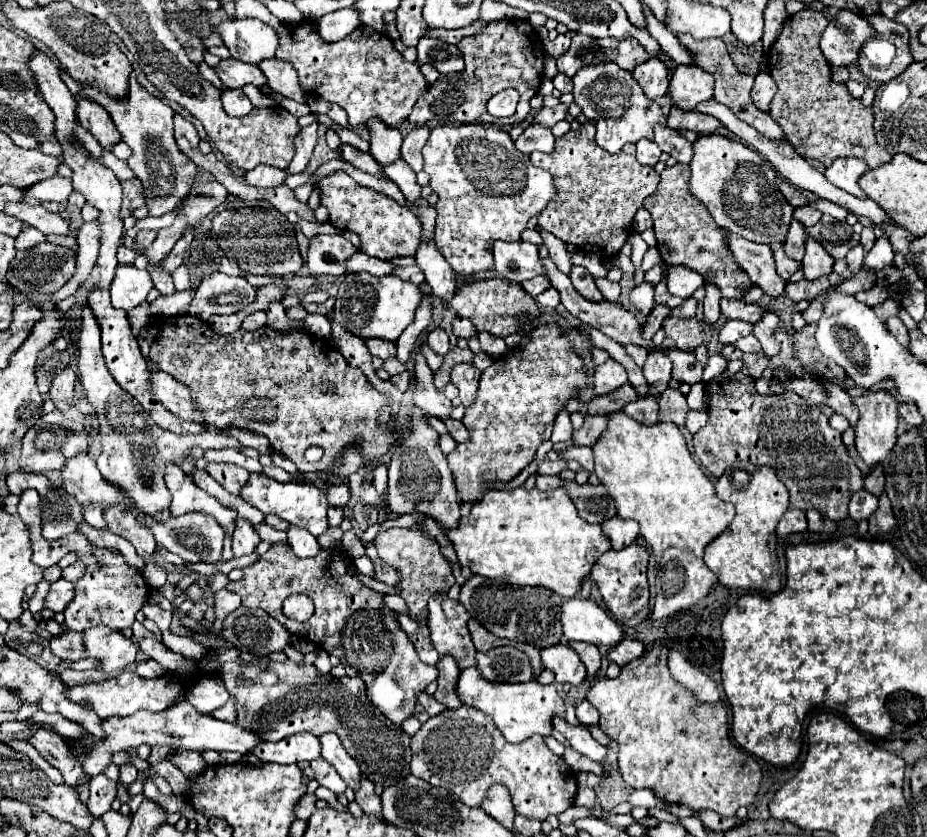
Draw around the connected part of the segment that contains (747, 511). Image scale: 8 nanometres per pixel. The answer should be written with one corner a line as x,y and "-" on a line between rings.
736,462
716,482
716,496
734,504
736,516
730,526
704,550
706,566
718,574
724,588
760,590
776,594
780,578
776,568
776,524
788,510
788,490
768,466
754,466
750,462

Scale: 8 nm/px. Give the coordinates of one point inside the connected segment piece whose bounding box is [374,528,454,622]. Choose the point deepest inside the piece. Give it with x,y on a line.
424,571

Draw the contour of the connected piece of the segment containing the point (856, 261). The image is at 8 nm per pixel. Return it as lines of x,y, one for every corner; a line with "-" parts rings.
856,244
854,248
848,250
848,254
846,254
846,262
848,262
848,266
850,266
852,272
858,272
858,270
862,268
862,260
864,260
864,256
866,256
866,252
864,252
864,246
862,246
862,244

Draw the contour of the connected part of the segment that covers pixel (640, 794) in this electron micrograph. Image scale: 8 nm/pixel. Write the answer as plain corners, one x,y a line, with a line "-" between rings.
634,790
630,796
628,796
628,804
632,808
636,806
644,806
644,808
652,808
658,804
658,798
650,792
650,790

